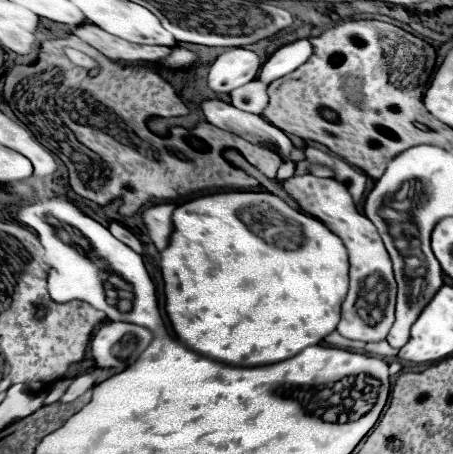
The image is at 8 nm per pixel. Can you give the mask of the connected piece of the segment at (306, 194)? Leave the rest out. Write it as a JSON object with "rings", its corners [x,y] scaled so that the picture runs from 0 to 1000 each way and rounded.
{"rings":[[[667,385],[667,390],[645,390],[627,399],[627,416],[662,447],[671,465],[706,482],[711,491],[720,491],[728,509],[737,509],[768,548],[773,641],[755,667],[755,698],[742,729],[764,747],[804,751],[804,756],[852,747],[870,711],[874,619],[865,601],[865,575],[821,487],[812,487],[786,465],[768,416],[759,416],[759,407],[751,407],[742,394],[706,394],[693,385]]]}

